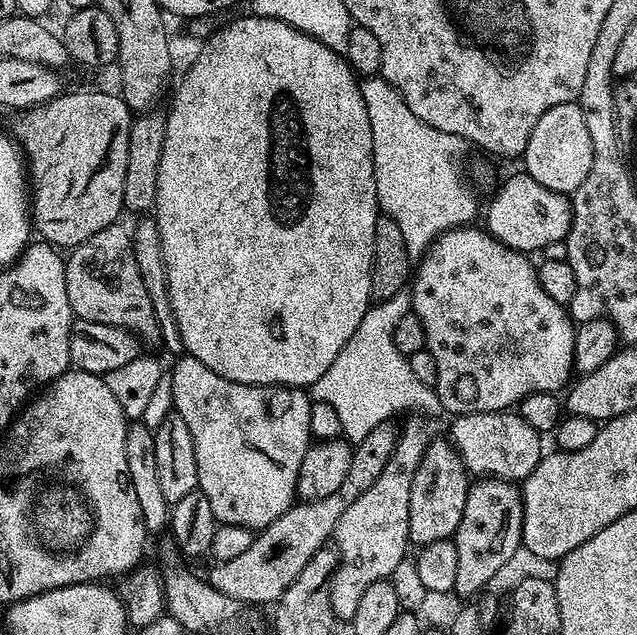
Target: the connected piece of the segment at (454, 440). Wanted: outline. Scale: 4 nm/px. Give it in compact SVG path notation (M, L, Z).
M474 412L455 417L451 422L449 441L471 475L516 484L528 479L544 455L541 433L534 431L518 414Z

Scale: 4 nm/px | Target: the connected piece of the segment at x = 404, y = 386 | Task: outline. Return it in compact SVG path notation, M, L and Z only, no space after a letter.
M407 291L400 292L390 300L383 300L375 306L369 307L358 330L354 330L350 342L346 342L346 346L340 351L338 358L334 358L334 366L330 366L330 370L326 370L326 374L322 374L322 378L318 378L318 382L310 389L313 401L326 403L338 414L343 439L353 446L363 442L379 424L389 423L393 419L391 416L396 416L399 412L419 414L424 418L441 415L440 399L435 388L422 386L422 382L418 382L414 370L410 370L408 357L403 356L398 350L398 346L394 346L394 332L398 330L398 324L402 322L404 316L409 315L409 312L410 296Z

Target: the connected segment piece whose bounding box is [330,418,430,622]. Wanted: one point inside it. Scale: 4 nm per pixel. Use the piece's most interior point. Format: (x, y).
(372, 536)

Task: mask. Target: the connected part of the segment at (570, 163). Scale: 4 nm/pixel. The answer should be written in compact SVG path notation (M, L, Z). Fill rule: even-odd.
M579 103L554 106L538 118L538 126L530 134L530 142L526 146L522 163L523 171L534 178L546 190L571 194L586 182L586 174L591 173L592 147L590 134L586 131L586 121L582 118Z

